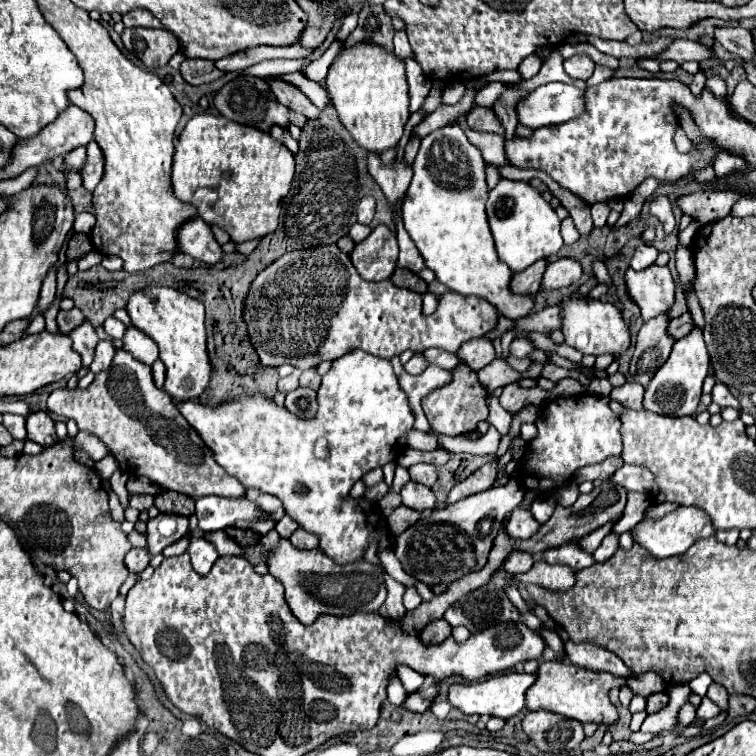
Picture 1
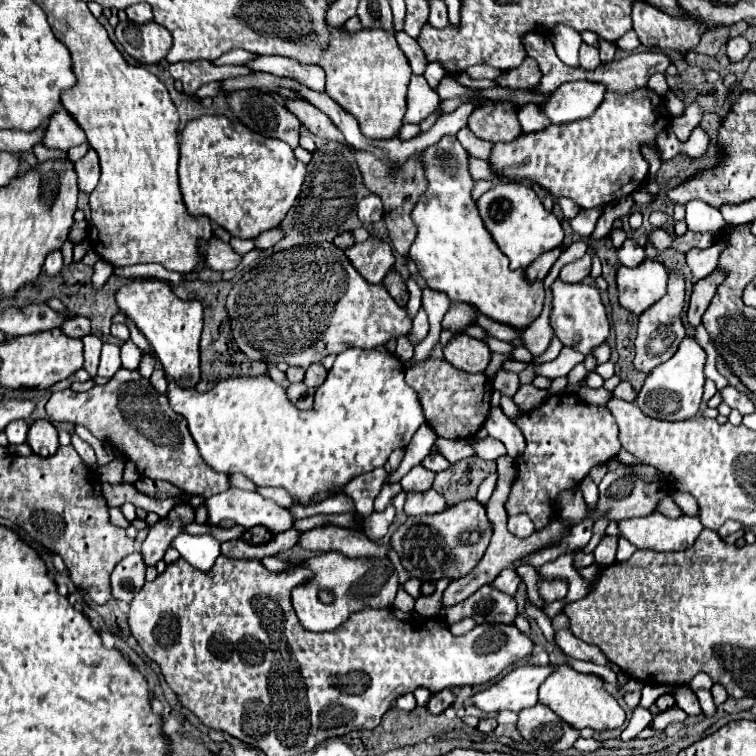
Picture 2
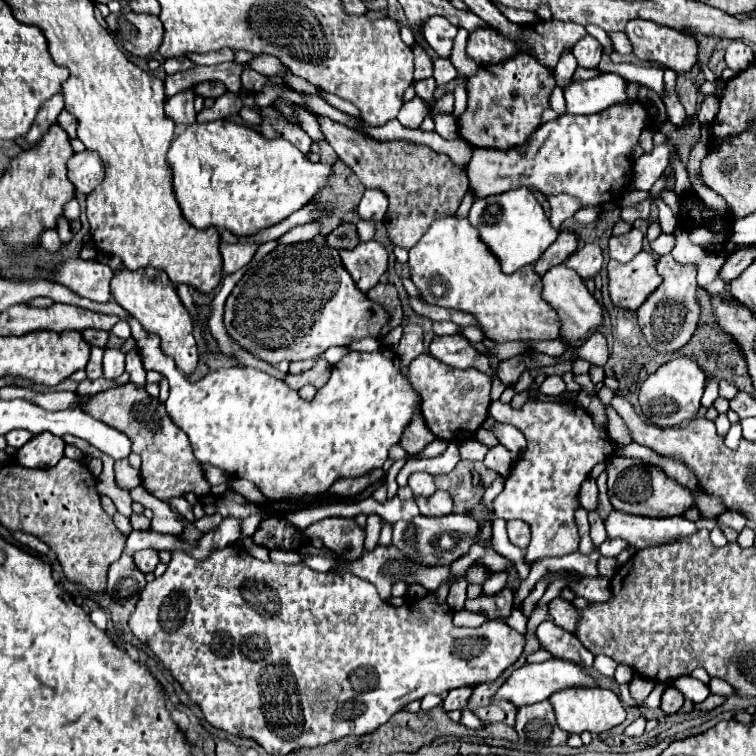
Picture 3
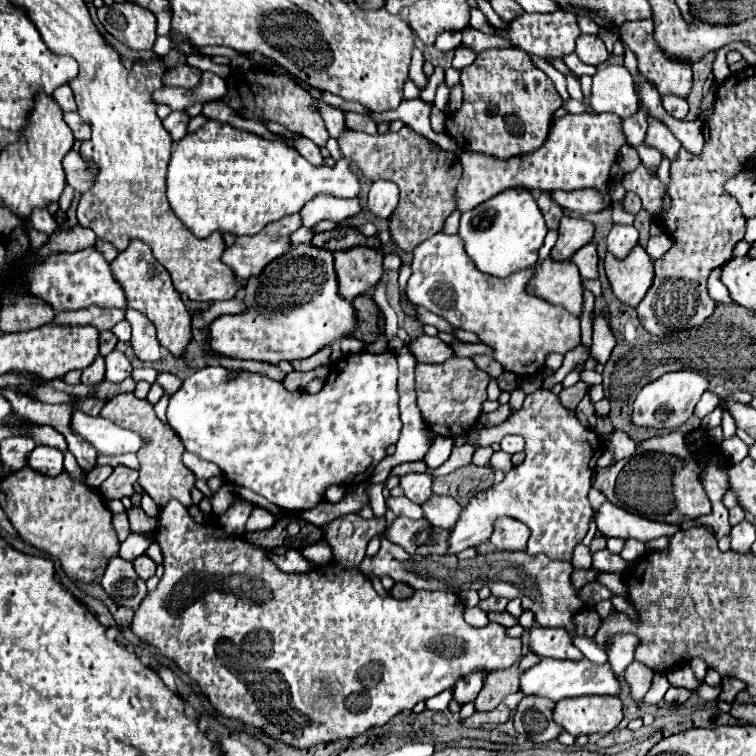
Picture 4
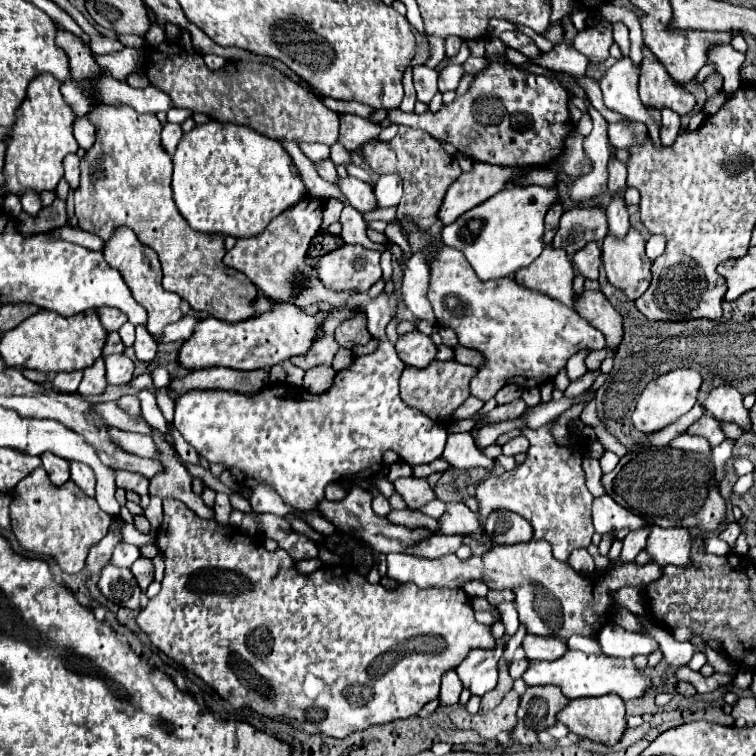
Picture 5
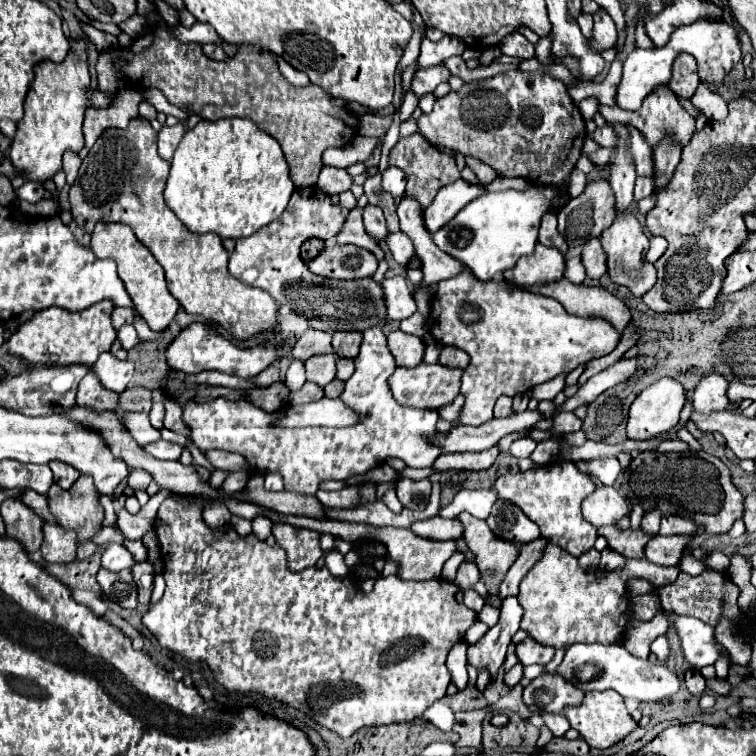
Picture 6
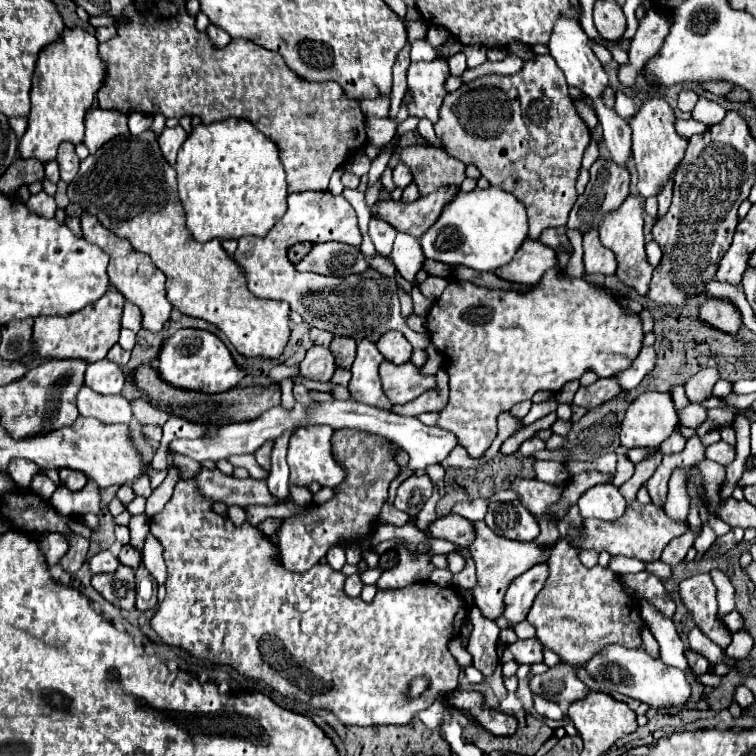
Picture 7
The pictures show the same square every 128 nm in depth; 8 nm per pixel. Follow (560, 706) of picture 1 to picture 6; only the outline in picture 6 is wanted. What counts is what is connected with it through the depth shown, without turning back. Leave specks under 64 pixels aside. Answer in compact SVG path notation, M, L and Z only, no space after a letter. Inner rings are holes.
M614 690L588 692L580 706L568 706L562 712L568 718L570 726L580 732L580 736L588 742L590 748L600 748L600 750L610 748L612 744L620 742L624 736L628 736L632 730L638 728L638 724L632 720L632 716L624 706L624 698Z

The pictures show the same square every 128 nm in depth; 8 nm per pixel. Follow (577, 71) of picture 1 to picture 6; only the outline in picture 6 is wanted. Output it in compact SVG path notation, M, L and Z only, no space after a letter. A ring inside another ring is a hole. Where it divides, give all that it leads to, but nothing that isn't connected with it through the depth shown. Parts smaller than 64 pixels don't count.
M602 8L594 14L594 40L590 40L590 46L600 52L606 48L612 48L616 44L618 32L616 32L616 24L610 18L608 12L604 12Z

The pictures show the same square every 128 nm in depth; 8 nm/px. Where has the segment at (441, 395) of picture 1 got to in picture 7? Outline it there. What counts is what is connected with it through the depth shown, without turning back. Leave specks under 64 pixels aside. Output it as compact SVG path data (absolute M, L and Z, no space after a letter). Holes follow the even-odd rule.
M384 360L380 364L380 382L392 404L406 404L434 388L434 376L422 376L412 362L398 366Z

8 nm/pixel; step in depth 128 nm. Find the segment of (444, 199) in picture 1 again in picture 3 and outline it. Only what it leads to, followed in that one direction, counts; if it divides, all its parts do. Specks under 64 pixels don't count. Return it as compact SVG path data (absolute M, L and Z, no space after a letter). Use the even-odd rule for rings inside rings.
M434 114L434 122L436 122L436 132L442 138L458 138L458 130L456 130L456 118L452 114ZM442 218L436 220L430 230L420 238L420 242L410 250L410 278L416 284L420 298L426 304L452 308L468 312L476 318L482 334L494 342L510 342L510 340L522 340L522 342L534 342L534 340L556 340L560 338L560 320L556 320L556 310L542 300L540 290L542 282L540 276L534 272L534 266L522 268L514 274L504 274L500 270L498 260L490 254L490 250L484 248L484 244L478 238L478 232L470 226L466 218Z

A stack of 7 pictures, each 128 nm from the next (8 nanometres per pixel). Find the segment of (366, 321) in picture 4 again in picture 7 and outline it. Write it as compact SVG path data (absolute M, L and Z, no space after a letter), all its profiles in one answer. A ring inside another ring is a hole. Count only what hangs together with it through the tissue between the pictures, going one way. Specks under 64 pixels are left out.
M334 338L330 344L330 350L336 358L336 368L350 370L356 358L356 342L352 338Z

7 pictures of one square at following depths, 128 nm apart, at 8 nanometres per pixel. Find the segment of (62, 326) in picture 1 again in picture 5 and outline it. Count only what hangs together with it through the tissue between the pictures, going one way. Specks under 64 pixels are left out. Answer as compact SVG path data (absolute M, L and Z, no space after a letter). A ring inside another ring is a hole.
M118 332L108 334L106 346L104 346L104 356L108 356L108 354L122 354L122 352L124 352L124 344L122 344Z

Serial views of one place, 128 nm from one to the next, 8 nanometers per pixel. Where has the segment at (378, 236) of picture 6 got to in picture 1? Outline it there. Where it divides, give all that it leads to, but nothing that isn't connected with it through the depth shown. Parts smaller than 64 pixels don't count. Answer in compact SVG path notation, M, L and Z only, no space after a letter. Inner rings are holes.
M196 114L178 138L172 166L172 186L176 198L196 206L198 216L204 222L220 226L230 234L232 242L240 244L246 240L264 238L266 234L272 234L276 230L282 212L282 200L288 196L292 188L294 172L296 162L292 152L282 142L274 140L270 134L224 120L224 116Z

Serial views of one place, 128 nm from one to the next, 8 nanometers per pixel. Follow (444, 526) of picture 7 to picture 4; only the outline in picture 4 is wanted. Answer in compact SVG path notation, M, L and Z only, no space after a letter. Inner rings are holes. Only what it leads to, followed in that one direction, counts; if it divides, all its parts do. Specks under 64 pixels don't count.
M360 514L342 516L324 526L324 536L332 546L334 560L342 568L356 568L364 560L366 544L386 528L386 518L364 520Z

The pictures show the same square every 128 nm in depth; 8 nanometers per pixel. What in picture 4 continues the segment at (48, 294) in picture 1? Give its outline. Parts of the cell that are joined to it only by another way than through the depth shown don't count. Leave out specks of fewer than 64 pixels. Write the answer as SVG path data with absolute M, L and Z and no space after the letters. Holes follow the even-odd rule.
M36 208L36 212L32 212L32 216L30 216L30 224L32 224L32 228L46 232L46 234L52 234L58 226L46 208Z

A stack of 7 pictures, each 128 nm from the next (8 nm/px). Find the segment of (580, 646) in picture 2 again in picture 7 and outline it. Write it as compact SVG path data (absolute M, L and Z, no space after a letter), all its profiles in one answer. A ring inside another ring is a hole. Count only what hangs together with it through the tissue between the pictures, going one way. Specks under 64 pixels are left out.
M538 638L532 640L516 640L508 650L514 654L518 664L536 664L542 662L542 644Z

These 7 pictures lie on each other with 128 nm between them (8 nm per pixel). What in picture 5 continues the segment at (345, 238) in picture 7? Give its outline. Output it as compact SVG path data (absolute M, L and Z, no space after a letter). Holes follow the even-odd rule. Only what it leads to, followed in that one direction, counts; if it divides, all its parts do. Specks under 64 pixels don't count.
M304 196L304 200L296 202L292 208L284 210L260 236L252 238L240 238L236 240L236 246L226 252L224 264L228 268L234 268L248 276L248 280L264 292L268 298L276 302L294 304L300 310L316 310L324 312L326 316L334 316L340 310L348 310L346 318L352 318L358 310L358 306L348 308L348 302L356 292L332 292L330 288L324 288L320 284L318 276L308 270L306 264L306 250L310 240L320 232L322 228L322 200Z

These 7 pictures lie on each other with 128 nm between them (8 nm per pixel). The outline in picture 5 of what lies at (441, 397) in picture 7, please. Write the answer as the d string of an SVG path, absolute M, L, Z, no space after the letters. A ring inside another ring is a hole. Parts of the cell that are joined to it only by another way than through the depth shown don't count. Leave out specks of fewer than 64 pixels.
M456 344L454 346L454 360L462 362L462 364L470 364L470 366L480 366L482 364L482 354Z

